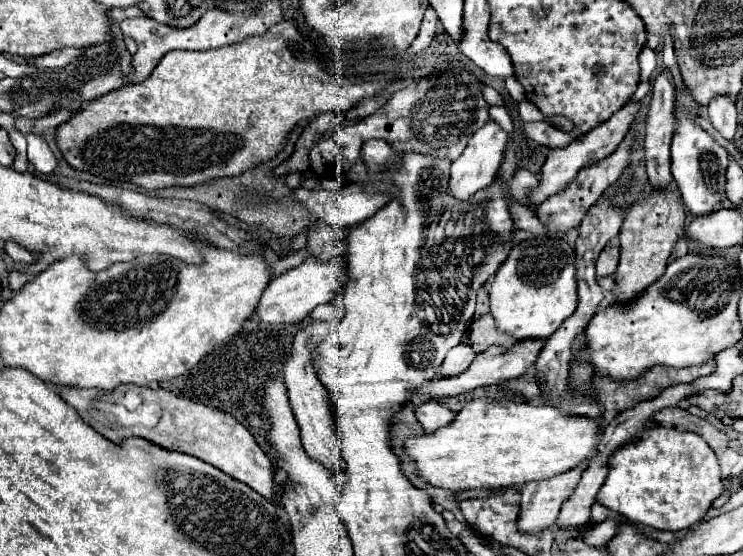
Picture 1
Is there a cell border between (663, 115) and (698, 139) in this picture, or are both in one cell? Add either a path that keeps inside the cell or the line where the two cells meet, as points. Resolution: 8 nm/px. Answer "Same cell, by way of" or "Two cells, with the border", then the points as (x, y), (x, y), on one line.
Two cells, with the border (674, 181), (670, 169), (672, 164), (670, 149), (671, 142), (673, 141), (673, 136), (676, 132), (675, 110), (677, 94)

